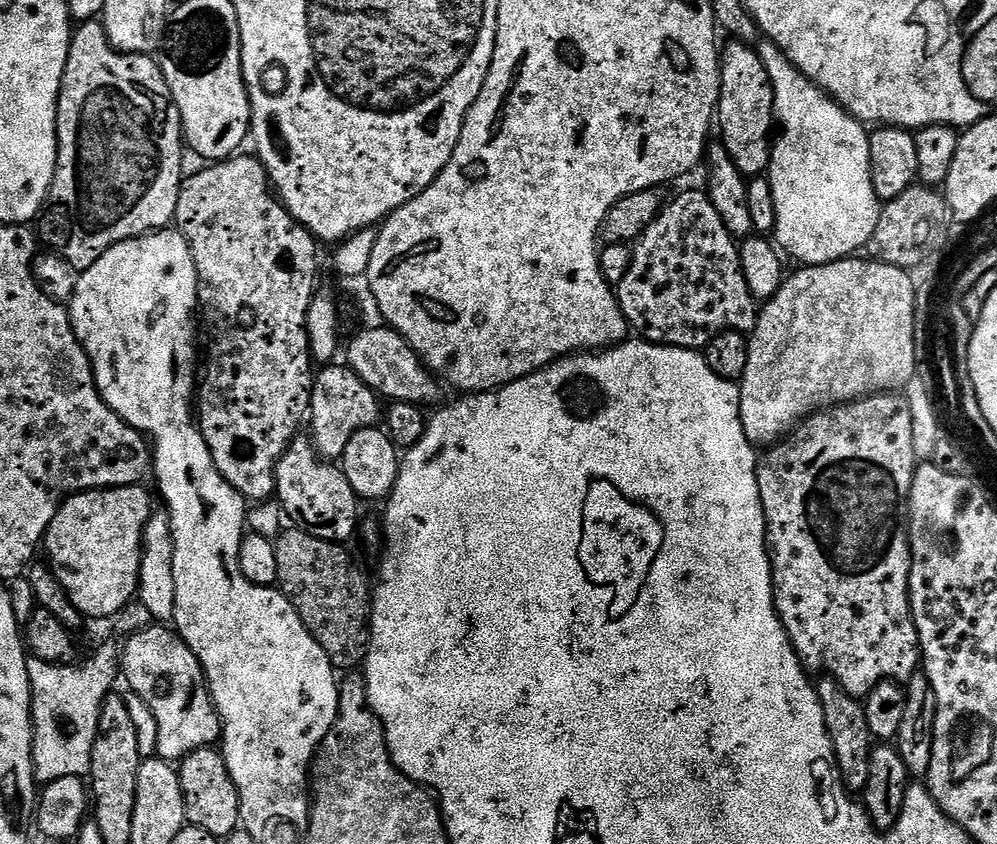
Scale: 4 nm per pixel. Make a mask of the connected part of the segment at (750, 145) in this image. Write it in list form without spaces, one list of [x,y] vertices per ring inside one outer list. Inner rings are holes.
[[[728,42],[728,45],[723,45],[720,54],[720,107],[718,109],[718,132],[720,128],[719,139],[726,146],[726,150],[730,154],[730,158],[734,162],[734,166],[738,166],[738,170],[746,178],[754,176],[763,176],[768,171],[768,163],[772,157],[772,144],[770,141],[774,136],[774,90],[772,89],[772,83],[770,82],[770,74],[766,74],[766,66],[762,66],[762,58],[759,51],[755,47],[738,44],[735,42]]]

